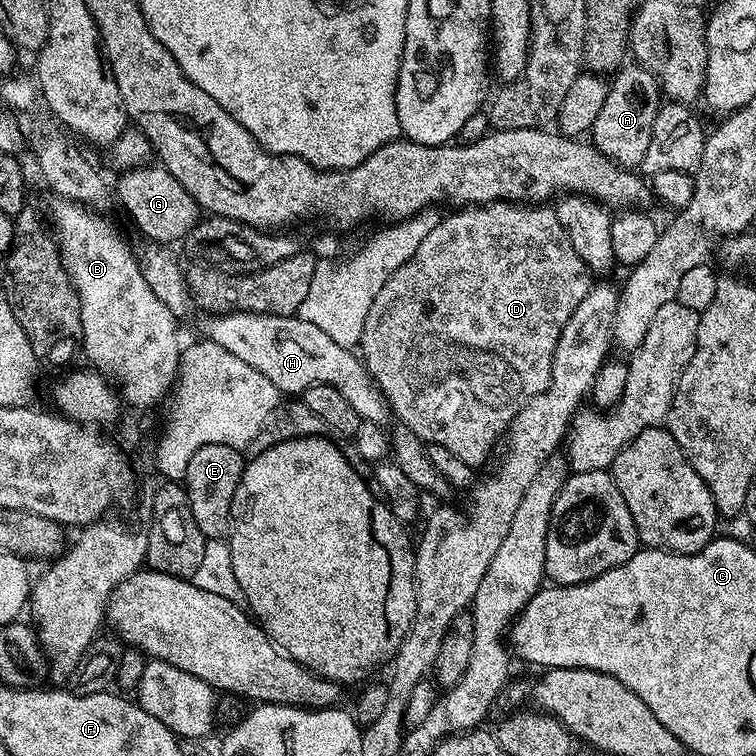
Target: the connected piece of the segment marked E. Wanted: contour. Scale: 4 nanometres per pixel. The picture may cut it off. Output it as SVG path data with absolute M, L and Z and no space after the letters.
M206 445L194 452L186 469L183 486L194 510L194 522L202 530L205 540L228 540L232 535L232 499L244 473L246 461L242 452L228 445Z

